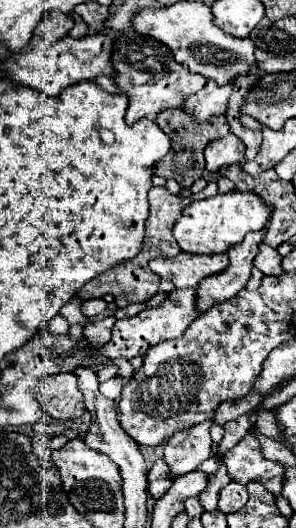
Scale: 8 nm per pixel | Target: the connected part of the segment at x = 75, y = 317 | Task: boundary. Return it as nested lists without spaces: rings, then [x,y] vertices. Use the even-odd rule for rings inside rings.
[[[74,296],[74,298],[70,300],[70,304],[64,306],[64,308],[60,310],[60,314],[68,320],[70,326],[74,326],[74,324],[82,324],[82,326],[86,326],[86,324],[88,324],[86,316],[80,312],[80,304],[82,304],[82,300]]]

